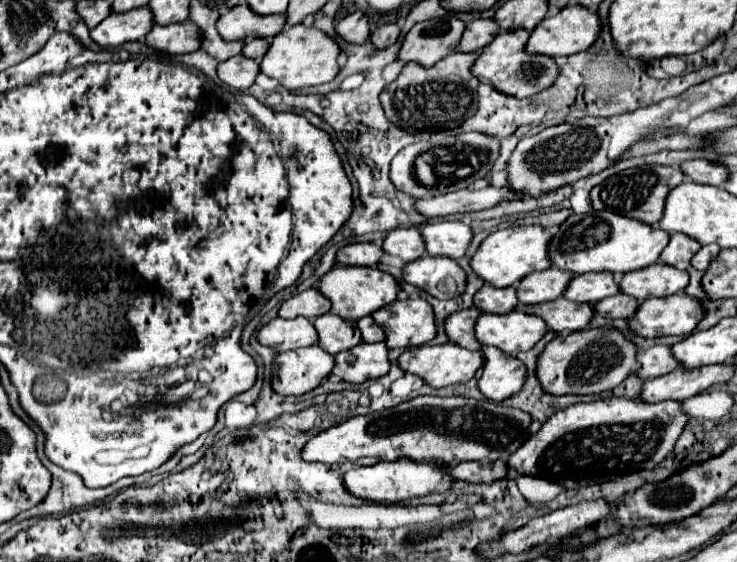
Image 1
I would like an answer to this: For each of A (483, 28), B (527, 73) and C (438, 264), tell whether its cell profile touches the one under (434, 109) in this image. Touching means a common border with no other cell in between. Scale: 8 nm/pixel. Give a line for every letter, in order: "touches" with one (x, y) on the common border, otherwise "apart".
A: touches (468, 52)
B: touches (472, 72)
C: apart

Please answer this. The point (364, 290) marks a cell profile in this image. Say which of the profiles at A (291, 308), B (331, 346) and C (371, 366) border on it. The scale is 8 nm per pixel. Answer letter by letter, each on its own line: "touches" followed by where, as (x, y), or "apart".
A: touches (326, 298)
B: touches (341, 317)
C: apart

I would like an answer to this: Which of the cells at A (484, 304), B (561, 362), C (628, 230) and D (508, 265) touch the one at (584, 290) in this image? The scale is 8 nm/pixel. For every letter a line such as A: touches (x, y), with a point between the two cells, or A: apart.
A: apart
B: apart
C: touches (594, 271)
D: apart

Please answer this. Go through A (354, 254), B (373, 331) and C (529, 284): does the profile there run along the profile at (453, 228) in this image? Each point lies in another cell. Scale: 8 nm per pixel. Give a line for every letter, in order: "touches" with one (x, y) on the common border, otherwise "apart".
A: apart
B: apart
C: apart

